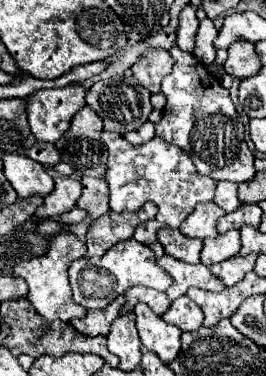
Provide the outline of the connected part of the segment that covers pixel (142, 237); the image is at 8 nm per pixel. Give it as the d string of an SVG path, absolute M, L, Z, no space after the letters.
M150 220L146 224L140 224L140 228L136 228L134 238L146 246L150 246L156 254L156 258L160 258L164 254L164 246L156 240L156 228L160 228L160 224L156 224L156 220Z

